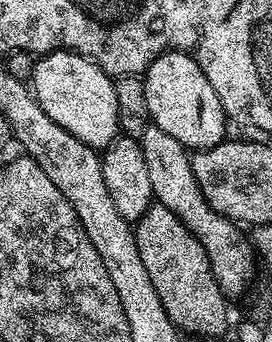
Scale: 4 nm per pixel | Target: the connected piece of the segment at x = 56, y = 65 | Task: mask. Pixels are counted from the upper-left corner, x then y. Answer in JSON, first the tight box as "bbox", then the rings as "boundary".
{"bbox":[30,51,121,149],"boundary":[[[50,51],[47,55],[36,59],[36,68],[30,80],[30,90],[36,96],[38,105],[50,117],[50,121],[58,121],[66,133],[78,137],[86,145],[103,149],[121,134],[118,121],[118,97],[114,97],[116,84],[113,76],[101,69],[96,63],[91,63],[86,57],[74,54],[73,51]]]}

